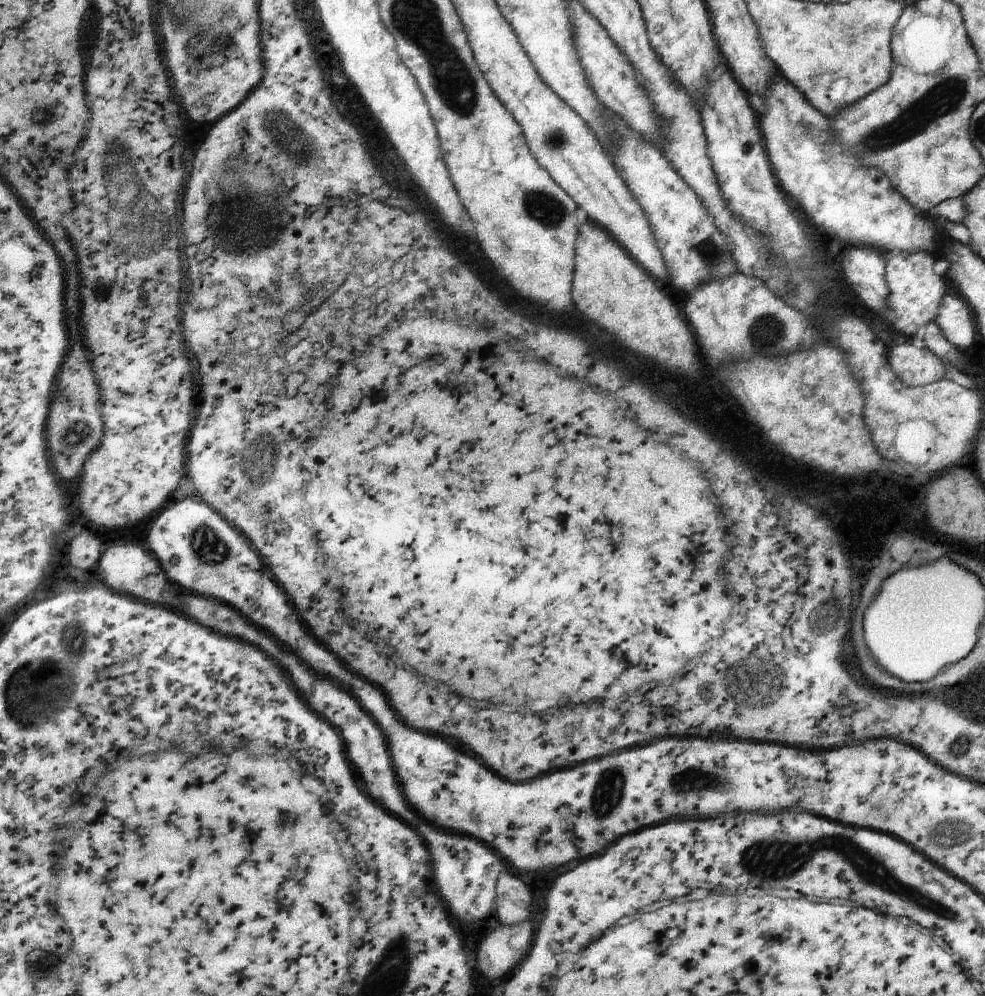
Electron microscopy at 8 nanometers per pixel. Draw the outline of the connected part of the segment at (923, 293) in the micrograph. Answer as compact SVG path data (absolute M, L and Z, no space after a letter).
M918 251L889 254L886 258L885 279L889 293L880 316L888 320L898 332L904 332L912 338L919 328L934 321L942 297L950 291L950 284L945 276L936 276L933 270L937 256Z

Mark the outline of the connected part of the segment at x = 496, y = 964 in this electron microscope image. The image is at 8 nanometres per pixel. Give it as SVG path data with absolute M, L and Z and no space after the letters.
M528 922L516 926L500 926L488 932L478 946L476 958L480 972L488 980L506 976L530 952L532 936L534 936L534 928L530 924L530 932L528 932Z

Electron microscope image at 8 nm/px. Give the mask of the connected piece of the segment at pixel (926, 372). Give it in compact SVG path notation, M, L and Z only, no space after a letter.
M908 341L888 351L887 359L896 376L910 387L926 386L946 376L945 364L928 347L917 348Z

